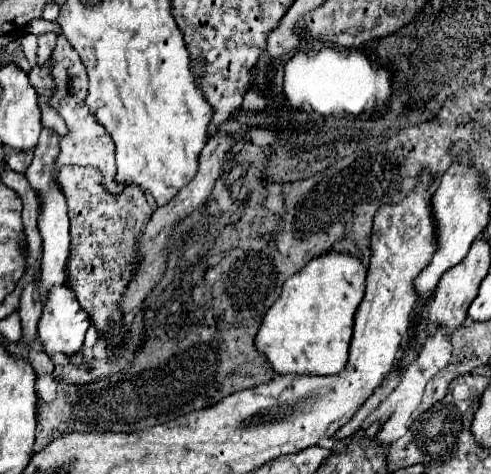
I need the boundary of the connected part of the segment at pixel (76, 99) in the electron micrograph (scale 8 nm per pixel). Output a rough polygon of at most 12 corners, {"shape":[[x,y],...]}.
{"shape":[[57,35],[49,75],[49,105],[67,135],[55,163],[93,167],[111,195],[113,139],[87,109],[87,71],[75,49]]}

